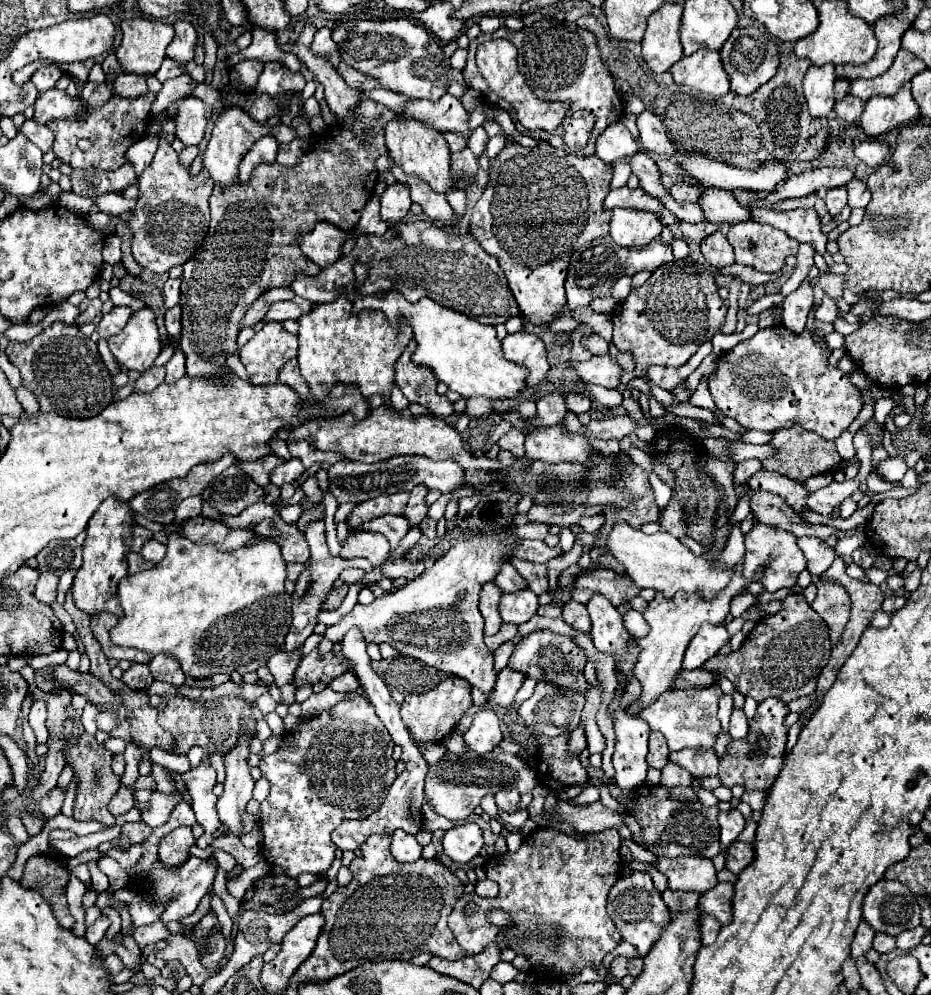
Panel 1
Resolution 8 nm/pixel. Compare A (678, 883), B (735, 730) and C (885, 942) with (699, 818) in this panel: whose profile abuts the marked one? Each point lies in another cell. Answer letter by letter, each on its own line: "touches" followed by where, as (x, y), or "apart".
A: touches (684, 856)
B: apart
C: apart

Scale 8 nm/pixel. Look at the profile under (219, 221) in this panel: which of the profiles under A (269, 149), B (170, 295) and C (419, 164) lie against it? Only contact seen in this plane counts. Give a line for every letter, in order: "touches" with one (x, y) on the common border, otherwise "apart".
A: touches (253, 170)
B: touches (180, 290)
C: touches (384, 133)

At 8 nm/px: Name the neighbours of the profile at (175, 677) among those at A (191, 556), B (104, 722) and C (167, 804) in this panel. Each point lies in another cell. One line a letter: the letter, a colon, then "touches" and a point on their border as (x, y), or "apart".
A: touches (178, 661)
B: apart
C: apart

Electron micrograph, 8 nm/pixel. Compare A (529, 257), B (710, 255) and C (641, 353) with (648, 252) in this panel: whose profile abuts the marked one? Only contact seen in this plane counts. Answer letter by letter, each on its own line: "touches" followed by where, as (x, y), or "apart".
A: touches (569, 261)
B: apart
C: touches (662, 265)

